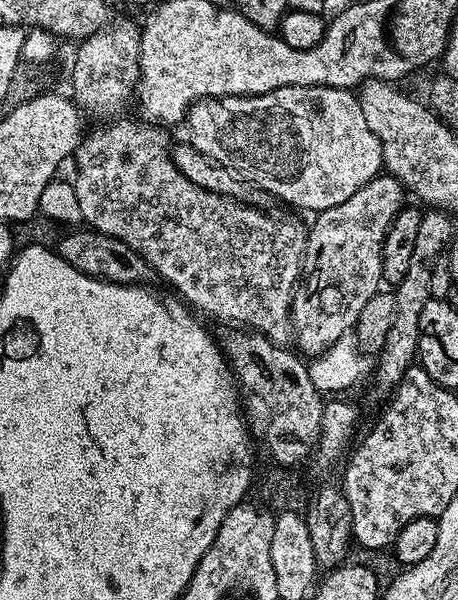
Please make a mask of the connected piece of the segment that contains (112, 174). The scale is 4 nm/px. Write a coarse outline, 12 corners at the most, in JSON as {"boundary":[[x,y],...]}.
{"boundary":[[124,118],[74,155],[75,209],[193,311],[293,337],[308,236],[174,168]]}

